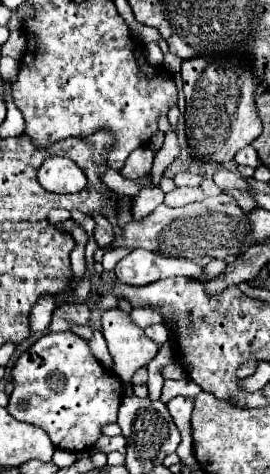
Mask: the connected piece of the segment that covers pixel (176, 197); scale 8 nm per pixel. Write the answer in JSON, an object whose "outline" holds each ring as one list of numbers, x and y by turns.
{"outline":[[176,187,174,191,166,193,164,203,170,207,182,207,182,205,188,205,190,201,202,201,202,197,206,195,202,193,200,187]]}

